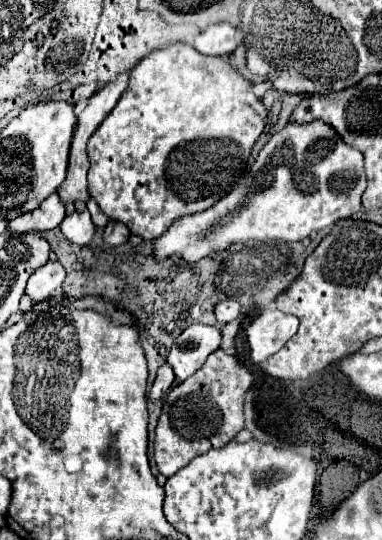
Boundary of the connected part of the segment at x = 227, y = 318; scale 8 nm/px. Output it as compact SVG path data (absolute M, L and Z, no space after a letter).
M226 300L226 302L218 302L218 306L214 308L214 314L216 314L216 320L220 324L228 324L232 322L234 318L240 316L240 304L236 300Z

